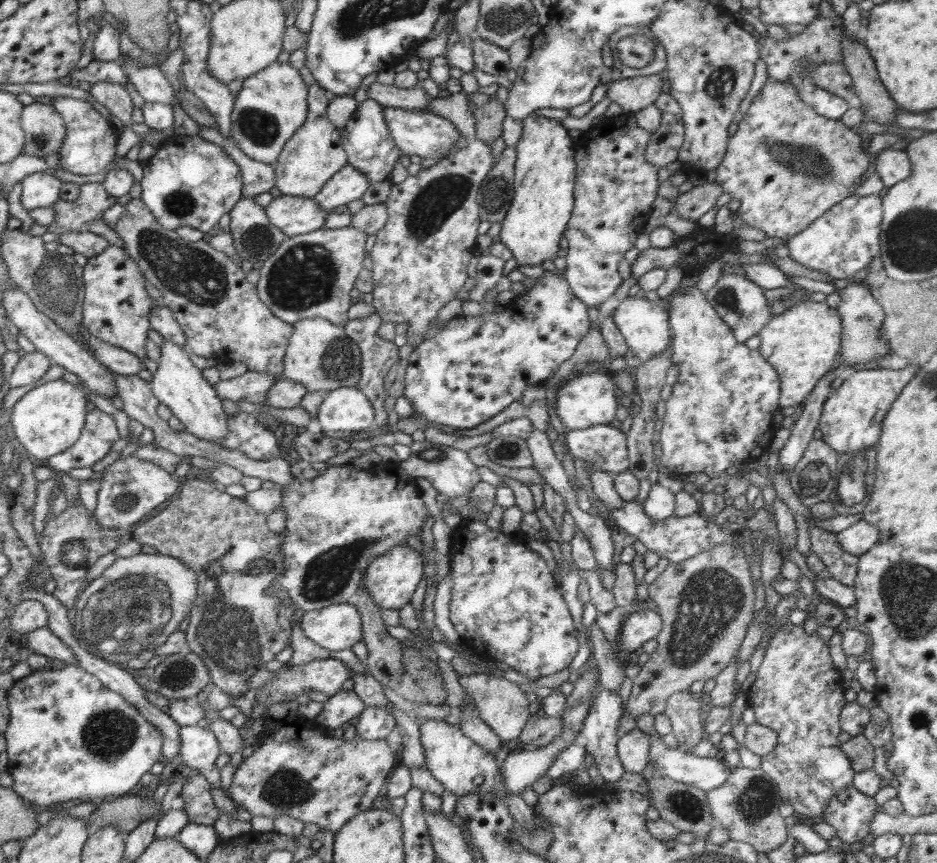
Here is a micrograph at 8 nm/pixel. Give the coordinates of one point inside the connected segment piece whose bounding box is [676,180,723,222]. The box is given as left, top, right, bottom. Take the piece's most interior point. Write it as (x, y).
(691, 206)

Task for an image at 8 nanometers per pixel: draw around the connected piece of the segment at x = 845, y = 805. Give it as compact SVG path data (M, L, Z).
M849 786L837 792L822 816L824 822L836 829L835 836L854 845L869 834L869 824L873 821L876 808L878 804L873 797Z

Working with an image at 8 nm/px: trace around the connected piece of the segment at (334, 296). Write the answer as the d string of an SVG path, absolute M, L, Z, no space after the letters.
M352 226L338 229L318 229L288 237L264 262L260 269L260 281L257 284L259 299L269 308L274 316L291 325L303 318L322 317L332 324L344 326L348 321L348 311L355 301L350 297L354 282L363 270L368 234Z

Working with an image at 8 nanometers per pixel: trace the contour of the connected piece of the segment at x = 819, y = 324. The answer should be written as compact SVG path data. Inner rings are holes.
M810 297L804 302L800 302L792 308L782 311L782 314L773 316L759 332L760 345L759 351L765 357L766 362L771 364L780 377L780 396L779 406L797 407L803 402L816 383L831 370L836 356L841 347L842 321L837 309L829 307L826 302L813 301Z

